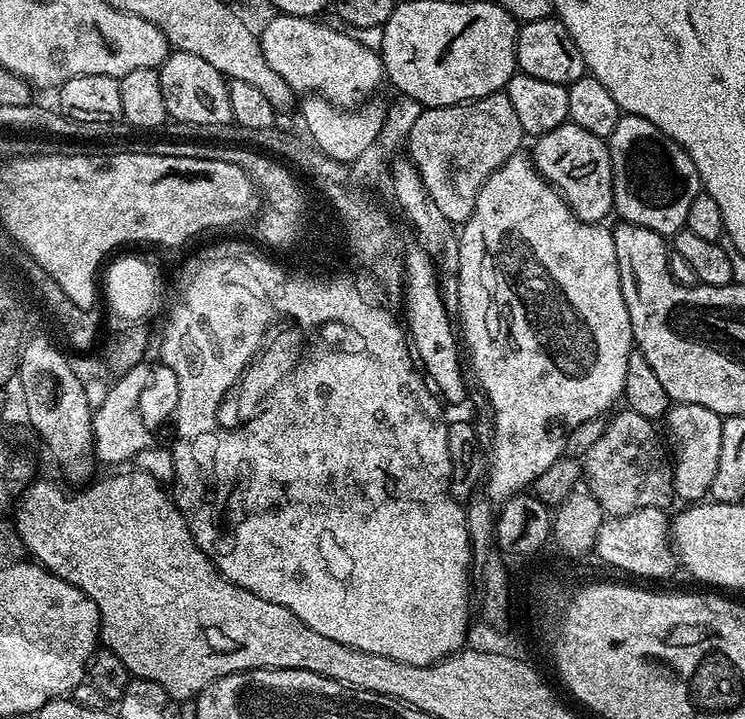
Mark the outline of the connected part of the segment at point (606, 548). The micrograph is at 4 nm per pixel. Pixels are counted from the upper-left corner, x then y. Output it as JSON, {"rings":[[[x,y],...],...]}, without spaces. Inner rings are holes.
{"rings":[[[647,508],[634,514],[605,519],[598,530],[594,549],[612,568],[621,568],[632,576],[660,576],[674,564],[674,549],[670,543],[670,516],[663,508]]]}

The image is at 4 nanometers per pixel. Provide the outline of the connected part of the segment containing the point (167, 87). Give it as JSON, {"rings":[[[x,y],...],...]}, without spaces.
{"rings":[[[172,50],[169,51],[158,71],[162,84],[162,98],[166,102],[168,115],[173,121],[191,124],[196,128],[233,123],[228,83],[221,72],[214,70],[214,66],[210,66],[210,62],[198,58],[198,54]]]}

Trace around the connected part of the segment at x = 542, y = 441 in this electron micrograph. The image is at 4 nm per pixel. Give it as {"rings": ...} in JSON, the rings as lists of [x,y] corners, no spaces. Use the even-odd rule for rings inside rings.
{"rings":[[[517,154],[511,156],[508,161],[478,190],[478,198],[474,202],[474,210],[470,218],[459,229],[458,234],[470,232],[470,242],[472,238],[482,238],[486,244],[502,244],[500,246],[500,268],[508,274],[504,274],[506,282],[496,282],[496,298],[492,310],[488,312],[472,312],[470,306],[460,308],[458,314],[466,314],[466,326],[462,329],[462,340],[466,345],[466,356],[472,359],[472,368],[476,371],[476,380],[479,391],[489,400],[493,407],[494,426],[493,440],[490,445],[492,452],[492,465],[488,468],[488,492],[489,497],[497,496],[500,502],[505,502],[514,496],[527,493],[532,484],[538,478],[538,474],[546,471],[546,466],[554,466],[556,461],[564,456],[564,439],[574,430],[574,426],[579,426],[582,422],[587,422],[589,418],[604,416],[607,408],[615,400],[619,401],[624,394],[624,383],[626,382],[626,362],[634,350],[632,339],[632,327],[630,326],[630,314],[626,310],[626,298],[622,298],[622,282],[618,274],[618,253],[614,251],[614,238],[612,228],[603,223],[587,224],[582,222],[570,210],[570,206],[556,193],[555,188],[540,176],[540,171],[533,166],[531,159],[527,155]]]}

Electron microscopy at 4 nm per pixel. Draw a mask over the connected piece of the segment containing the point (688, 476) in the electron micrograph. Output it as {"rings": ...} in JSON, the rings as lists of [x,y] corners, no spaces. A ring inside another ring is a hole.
{"rings":[[[673,403],[668,409],[666,425],[668,424],[669,437],[667,436],[667,439],[674,453],[672,477],[677,497],[681,501],[686,500],[685,503],[699,503],[712,491],[721,449],[721,422],[720,416],[704,406]],[[670,439],[672,439],[672,444]],[[674,451],[676,451],[676,456]]]}

